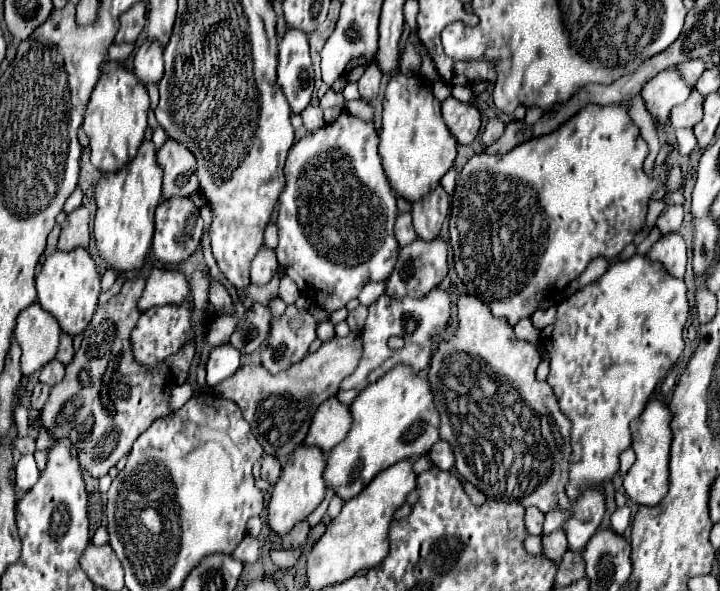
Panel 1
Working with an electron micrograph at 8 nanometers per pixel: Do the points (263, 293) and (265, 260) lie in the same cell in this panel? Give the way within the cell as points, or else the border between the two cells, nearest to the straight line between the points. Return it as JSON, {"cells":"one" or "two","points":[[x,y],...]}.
{"cells":"two","points":[[250,283],[256,284],[257,286],[266,286],[273,279],[273,276],[279,272]]}

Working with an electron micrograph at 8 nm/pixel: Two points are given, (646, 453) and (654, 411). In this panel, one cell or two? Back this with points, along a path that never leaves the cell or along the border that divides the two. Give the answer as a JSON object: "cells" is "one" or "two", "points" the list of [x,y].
{"cells":"one","points":[[644,432]]}

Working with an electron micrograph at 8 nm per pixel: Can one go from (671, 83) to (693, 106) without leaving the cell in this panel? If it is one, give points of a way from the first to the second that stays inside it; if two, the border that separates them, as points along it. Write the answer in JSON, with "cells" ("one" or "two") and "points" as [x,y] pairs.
{"cells":"two","points":[[668,125],[672,109],[687,100],[693,88]]}

